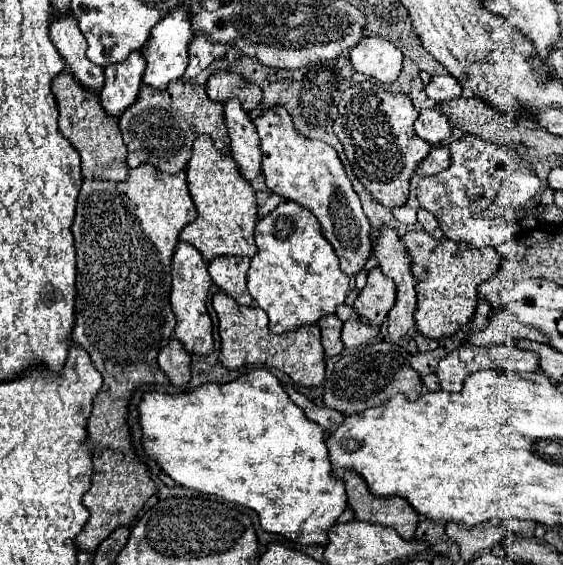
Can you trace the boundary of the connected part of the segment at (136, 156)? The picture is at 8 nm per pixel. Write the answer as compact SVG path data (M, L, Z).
M173 81L163 91L141 85L137 101L119 117L119 127L129 149L127 165L131 169L139 167L141 163L155 165L163 173L177 173L185 169L193 155L193 141L201 133L211 135L215 147L229 155L229 135L223 125L223 105L209 99L205 85Z

